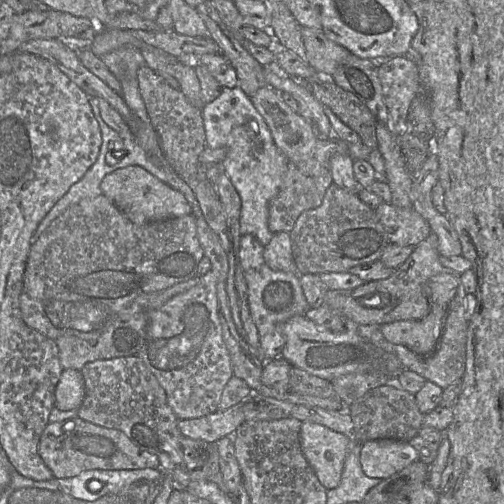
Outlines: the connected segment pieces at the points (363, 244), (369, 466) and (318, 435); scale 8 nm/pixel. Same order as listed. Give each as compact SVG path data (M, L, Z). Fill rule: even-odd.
M334 183L327 189L319 207L301 213L289 234L293 258L300 275L348 272L354 266L380 260L384 249L390 244L374 210L361 201L357 193L343 189Z
M378 439L360 443L360 464L370 478L388 478L419 459L408 441Z
M304 421L301 424L300 443L320 483L327 490L336 488L341 481L351 439L324 425Z

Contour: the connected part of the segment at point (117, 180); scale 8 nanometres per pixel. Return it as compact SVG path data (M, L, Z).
M129 166L106 175L101 181L100 188L102 195L138 225L192 214L191 206L180 191L162 183L139 166Z

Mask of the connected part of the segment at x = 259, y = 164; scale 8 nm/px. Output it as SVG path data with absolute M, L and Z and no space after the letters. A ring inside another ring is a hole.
M240 87L223 88L221 94L211 103L201 109L206 146L209 149L224 147L227 155L222 167L241 199L239 230L241 235L253 235L263 246L266 246L274 236L268 228L269 202L278 194L283 176L287 170L288 159L275 145L271 132L262 116ZM254 119L257 122L257 131L246 131L245 124Z

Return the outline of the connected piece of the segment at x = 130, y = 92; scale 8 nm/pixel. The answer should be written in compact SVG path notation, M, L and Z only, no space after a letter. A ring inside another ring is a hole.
M124 46L100 58L122 84L122 94L118 95L138 119L143 123L150 123L138 88L137 71L146 65L140 51L131 46Z

